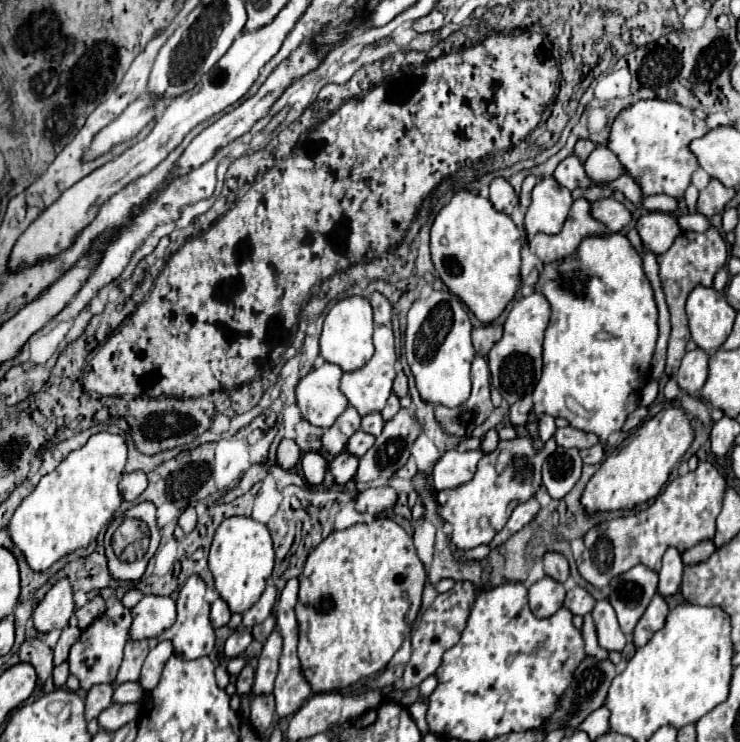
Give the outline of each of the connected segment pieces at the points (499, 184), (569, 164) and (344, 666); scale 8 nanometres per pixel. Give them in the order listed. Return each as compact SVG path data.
M496 177L490 183L490 201L498 211L504 211L510 215L514 205L518 203L518 195L514 193L514 187L504 177Z
M570 155L564 161L560 161L554 171L554 177L562 187L566 187L570 191L574 191L576 187L587 188L592 185L584 173L582 161L576 155Z
M374 519L372 523L362 523L362 525L352 525L348 529L342 531L332 531L310 555L308 561L304 565L300 579L300 595L298 595L298 605L296 605L296 619L298 619L298 657L300 657L300 665L302 665L302 673L306 677L306 681L310 683L314 693L332 693L332 691L342 691L344 687L350 687L378 671L382 671L390 659L394 657L394 653L400 649L400 645L404 643L404 639L410 635L412 623L420 611L422 605L422 591L424 591L424 583L426 583L426 569L422 565L422 561L416 555L416 547L412 543L412 537L392 519Z

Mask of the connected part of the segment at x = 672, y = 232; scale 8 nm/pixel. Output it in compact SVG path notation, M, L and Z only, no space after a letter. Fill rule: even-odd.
M650 211L650 213L642 215L636 223L636 229L642 237L644 247L654 251L656 255L670 249L670 245L678 237L678 233L682 233L682 229L676 223L676 215L662 213L662 211Z

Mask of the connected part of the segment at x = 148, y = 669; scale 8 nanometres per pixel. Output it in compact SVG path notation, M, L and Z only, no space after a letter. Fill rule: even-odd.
M160 641L146 657L144 667L142 667L142 675L140 675L140 685L144 687L144 691L154 689L154 685L158 685L162 669L168 661L168 657L172 655L172 645L170 641Z

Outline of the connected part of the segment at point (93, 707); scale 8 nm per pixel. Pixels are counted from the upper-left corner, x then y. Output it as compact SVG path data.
M102 683L102 685L94 685L88 693L86 693L86 721L98 717L106 707L110 707L112 703L112 691L114 691L114 685L108 685L108 683Z

